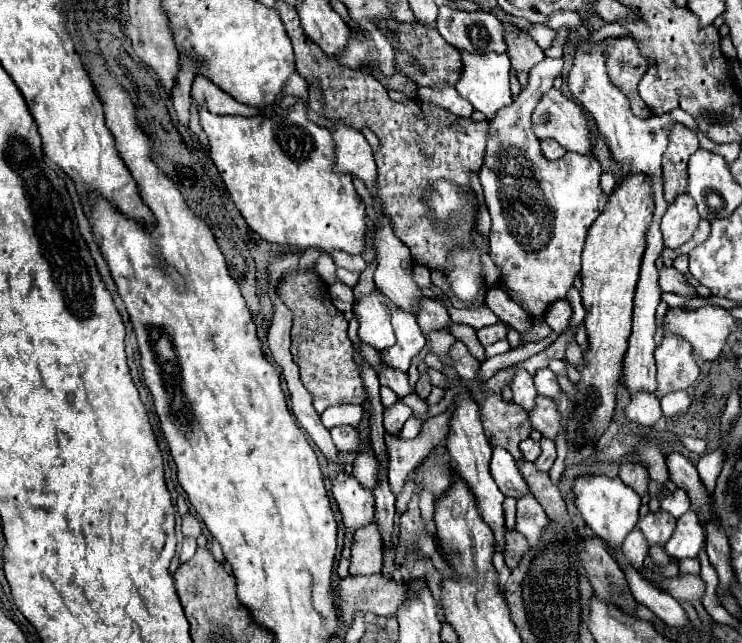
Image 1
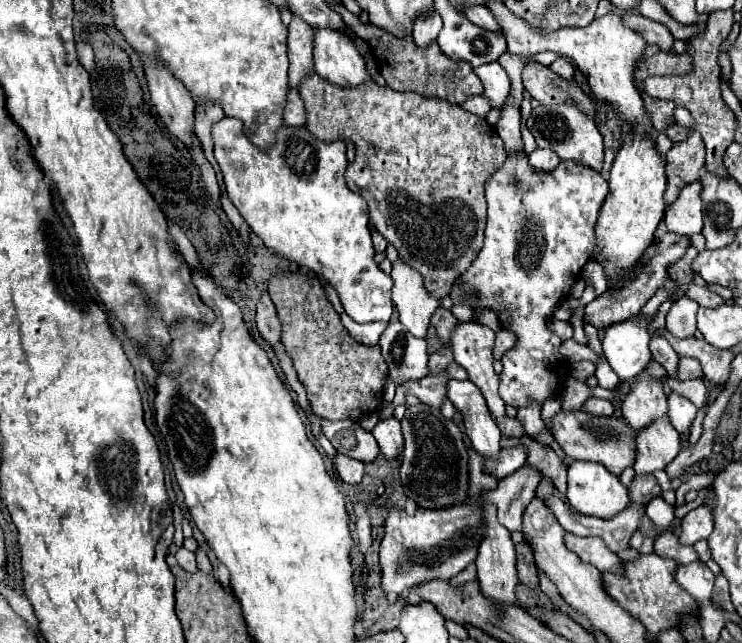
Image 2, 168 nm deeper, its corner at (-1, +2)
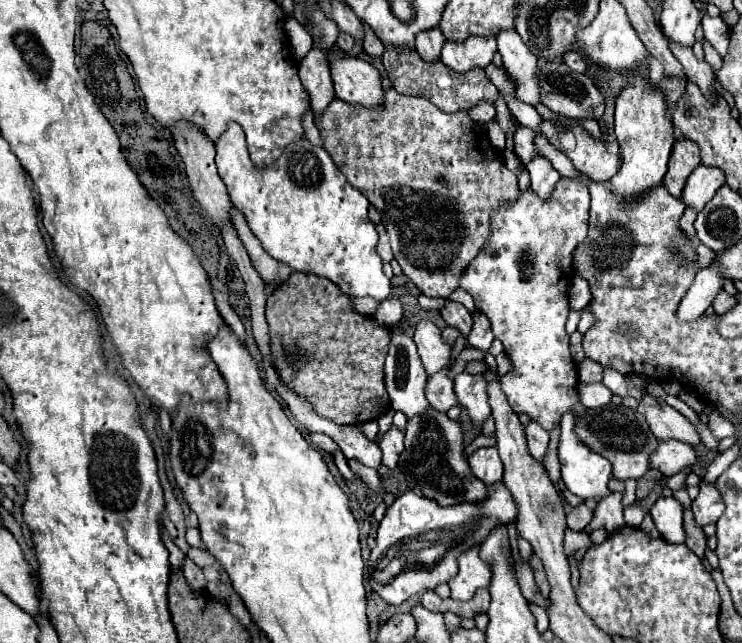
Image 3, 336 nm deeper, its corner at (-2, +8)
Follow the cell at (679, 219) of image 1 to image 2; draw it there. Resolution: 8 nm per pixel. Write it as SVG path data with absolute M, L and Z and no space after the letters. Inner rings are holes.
M690 182L682 188L678 200L668 206L664 216L666 228L676 234L694 236L702 230L702 182Z

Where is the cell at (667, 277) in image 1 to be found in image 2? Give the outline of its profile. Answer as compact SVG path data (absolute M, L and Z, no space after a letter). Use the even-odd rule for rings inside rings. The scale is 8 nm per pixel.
M690 284L690 286L688 286L686 296L688 296L688 298L694 298L700 306L706 306L706 308L716 308L716 306L724 304L724 300L722 300L716 292L712 292L712 290L708 290L708 288L700 288L700 286L696 286L696 284Z

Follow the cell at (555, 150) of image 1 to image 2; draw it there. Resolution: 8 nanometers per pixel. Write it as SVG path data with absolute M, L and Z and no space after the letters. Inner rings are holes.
M536 148L536 150L528 156L528 162L530 162L530 166L532 166L534 170L550 172L550 170L554 170L554 168L558 166L560 158L558 158L554 152L550 152L550 150L540 150L540 148Z

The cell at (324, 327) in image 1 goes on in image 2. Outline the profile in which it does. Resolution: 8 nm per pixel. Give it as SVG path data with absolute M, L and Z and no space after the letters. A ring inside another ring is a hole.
M276 272L268 284L282 334L280 342L304 384L316 416L328 420L360 420L382 408L386 362L378 346L356 342L342 326L340 314L330 306L324 286L308 272Z

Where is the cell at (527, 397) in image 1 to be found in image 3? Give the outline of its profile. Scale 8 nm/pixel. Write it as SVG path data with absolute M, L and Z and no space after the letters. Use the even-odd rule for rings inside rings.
M531 420L525 426L525 436L527 436L527 446L529 446L531 456L541 462L549 446L549 432L543 430L539 424L535 424L535 420Z

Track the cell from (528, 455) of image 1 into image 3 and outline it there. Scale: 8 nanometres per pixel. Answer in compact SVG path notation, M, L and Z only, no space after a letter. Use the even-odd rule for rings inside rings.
M479 448L469 456L469 466L473 474L485 484L495 484L503 478L503 464L497 448Z

